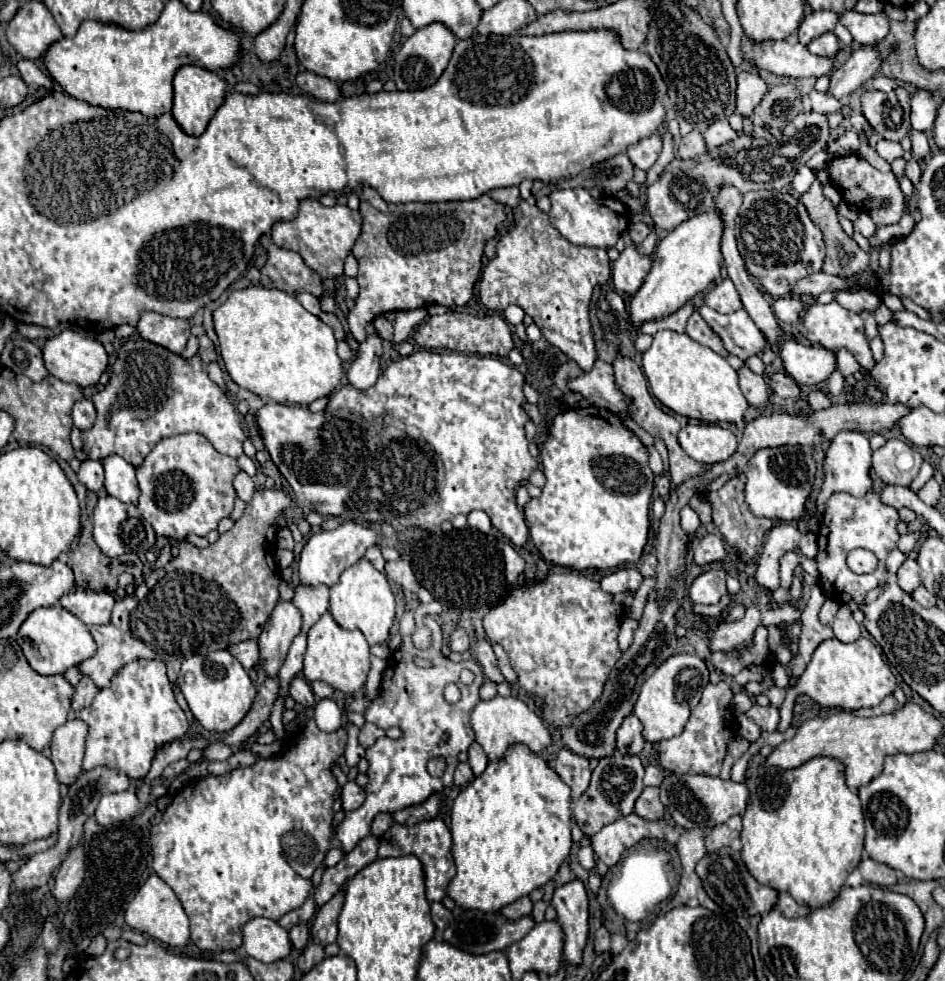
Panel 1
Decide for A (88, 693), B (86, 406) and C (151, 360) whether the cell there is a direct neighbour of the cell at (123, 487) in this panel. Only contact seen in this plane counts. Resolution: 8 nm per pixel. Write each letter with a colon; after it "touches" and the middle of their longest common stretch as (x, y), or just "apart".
A: apart
B: apart
C: touches (121, 457)

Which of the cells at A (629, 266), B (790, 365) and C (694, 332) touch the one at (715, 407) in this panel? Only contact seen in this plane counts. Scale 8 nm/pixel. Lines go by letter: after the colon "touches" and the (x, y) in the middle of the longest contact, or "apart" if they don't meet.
A: apart
B: apart
C: touches (704, 345)

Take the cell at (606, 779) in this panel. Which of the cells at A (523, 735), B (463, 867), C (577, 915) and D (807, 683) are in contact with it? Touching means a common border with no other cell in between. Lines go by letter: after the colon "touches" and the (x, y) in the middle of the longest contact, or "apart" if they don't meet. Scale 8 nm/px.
A: apart
B: touches (571, 810)
C: apart
D: apart

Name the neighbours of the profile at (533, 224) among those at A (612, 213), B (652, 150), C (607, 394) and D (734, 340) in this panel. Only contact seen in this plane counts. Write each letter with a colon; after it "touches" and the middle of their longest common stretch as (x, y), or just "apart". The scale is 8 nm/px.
A: touches (570, 241)
B: apart
C: touches (591, 368)
D: apart

